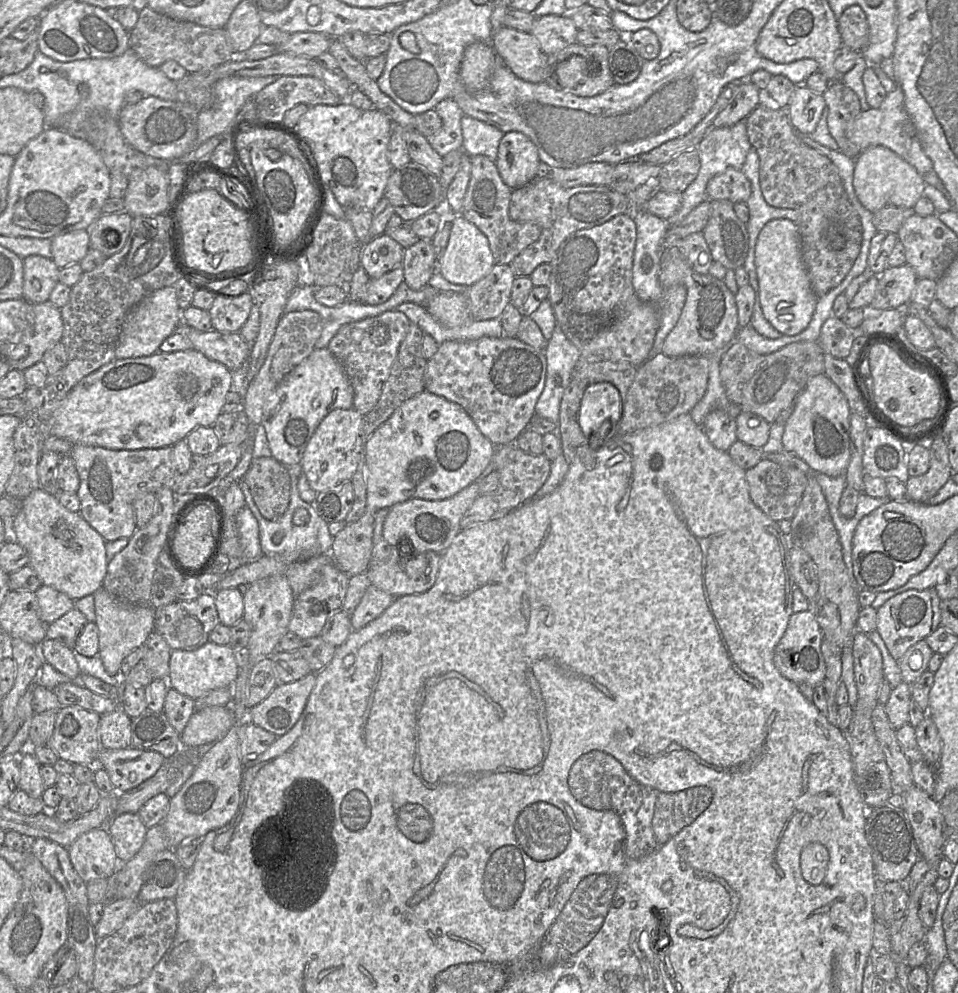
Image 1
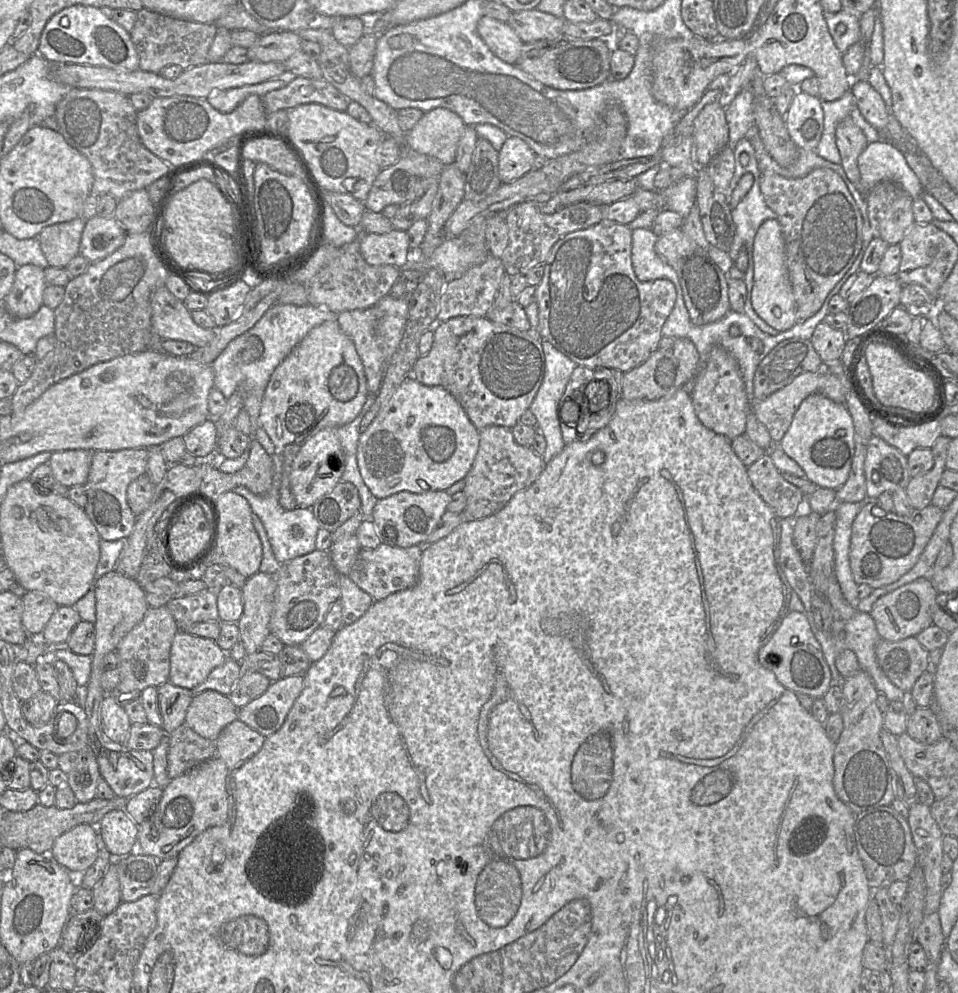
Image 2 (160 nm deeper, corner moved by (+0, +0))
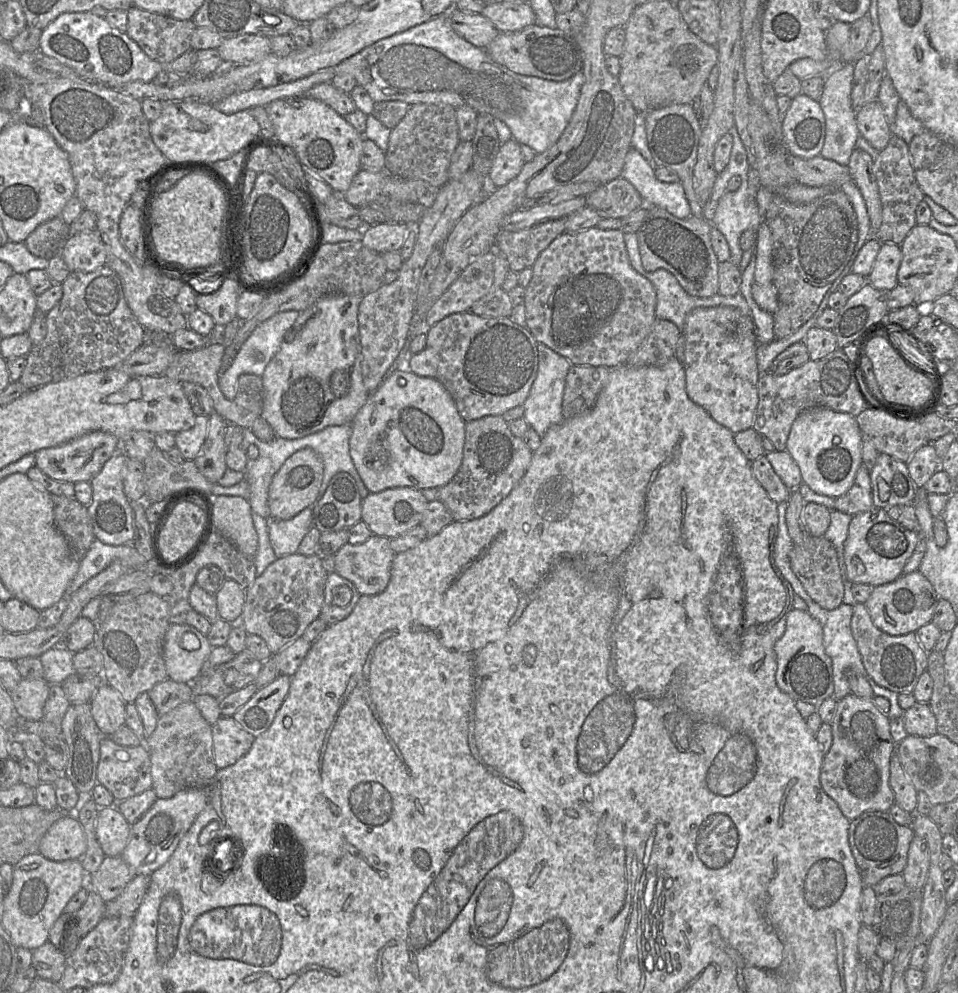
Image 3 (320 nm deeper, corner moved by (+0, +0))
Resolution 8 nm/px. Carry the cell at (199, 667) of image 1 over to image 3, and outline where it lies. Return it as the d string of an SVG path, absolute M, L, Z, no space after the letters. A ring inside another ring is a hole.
M171 624L163 642L163 658L168 678L192 683L206 671L212 646L207 637L192 626Z

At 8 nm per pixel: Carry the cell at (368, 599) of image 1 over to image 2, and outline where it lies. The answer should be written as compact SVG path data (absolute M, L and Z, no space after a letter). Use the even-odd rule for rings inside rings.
M340 576L340 597L343 625L350 625L361 618L374 602L348 576Z

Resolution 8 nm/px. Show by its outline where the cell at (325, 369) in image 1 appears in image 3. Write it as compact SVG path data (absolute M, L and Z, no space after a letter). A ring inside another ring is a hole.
M330 294L323 296L310 307L299 312L298 318L292 327L285 333L278 352L269 361L263 375L261 376L263 386L261 417L270 425L276 437L292 440L319 432L328 426L350 425L355 415L366 403L371 393L366 390L362 379L362 352L358 328L358 306L360 301L360 298L344 294Z

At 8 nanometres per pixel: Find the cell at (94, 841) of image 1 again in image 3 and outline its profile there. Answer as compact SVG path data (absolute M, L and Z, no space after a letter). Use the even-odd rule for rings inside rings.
M68 813L55 821L42 837L39 853L53 861L80 859L87 843L83 827L74 813Z

